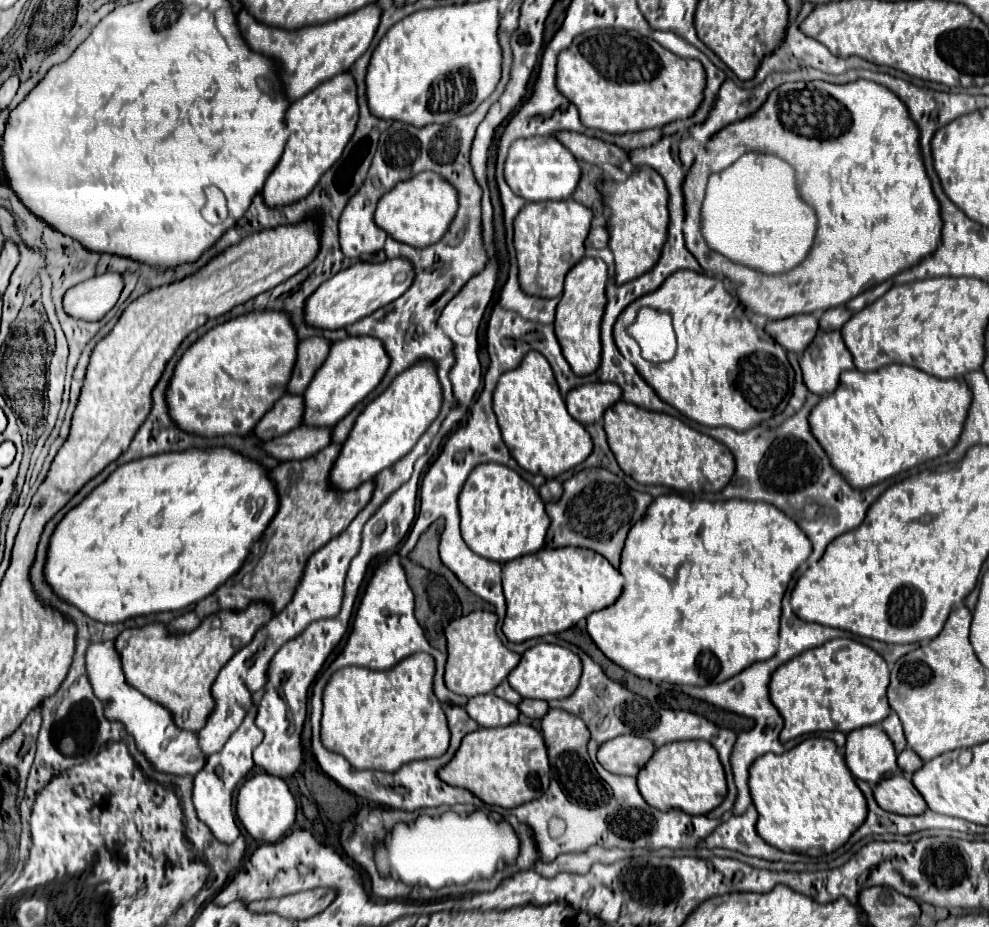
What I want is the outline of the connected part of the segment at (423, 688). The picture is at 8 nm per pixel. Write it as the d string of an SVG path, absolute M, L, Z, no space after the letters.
M428 654L408 656L384 672L358 666L348 666L334 672L324 688L322 744L332 752L342 754L358 770L396 772L406 762L442 756L448 750L450 732L444 708L434 694L434 674L436 664Z

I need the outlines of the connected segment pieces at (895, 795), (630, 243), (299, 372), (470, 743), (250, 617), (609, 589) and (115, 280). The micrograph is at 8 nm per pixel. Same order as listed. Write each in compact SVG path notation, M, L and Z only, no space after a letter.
M900 774L878 782L874 788L874 798L880 808L894 814L920 814L928 810L916 786Z
M644 166L622 184L604 180L600 190L604 192L606 208L610 208L608 230L616 260L616 284L624 284L636 280L636 276L642 276L660 260L660 248L664 248L664 240L668 240L668 188L658 172Z
M312 336L298 344L298 360L296 360L296 368L292 372L290 384L288 384L288 392L302 394L308 388L316 370L324 364L330 352L330 346L332 342L326 340L324 336Z
M520 722L502 728L480 728L464 736L456 756L440 770L440 778L474 792L486 804L516 808L540 798L548 790L550 764L544 738L538 730Z
M252 602L252 606L240 612L222 610L210 614L198 628L184 634L172 634L164 622L152 622L142 628L126 628L116 640L116 650L120 652L124 664L124 676L130 686L166 706L180 728L198 732L204 728L216 706L212 684L218 672L240 648L250 644L256 630L272 616L272 604Z
M544 548L544 552L510 560L502 566L502 586L508 604L502 630L510 642L564 632L592 612L614 604L622 594L622 580L620 570L598 552L586 548Z
M118 272L92 276L64 294L64 310L80 320L100 320L118 302L124 290L124 280Z

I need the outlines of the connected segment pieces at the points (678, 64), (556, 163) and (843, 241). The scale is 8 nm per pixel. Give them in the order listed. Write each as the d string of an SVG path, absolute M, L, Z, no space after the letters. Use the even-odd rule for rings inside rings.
M604 28L590 30L574 38L572 46L558 56L558 90L578 108L580 120L586 128L608 134L628 134L652 128L662 128L674 120L690 118L704 100L706 70L698 60L684 60L652 38L644 38L632 30Z
M534 136L534 138L520 138L510 146L504 176L508 186L522 196L526 202L540 202L540 200L568 200L580 182L580 164L564 148L556 138L548 136Z
M816 80L782 84L780 88L770 92L766 104L756 114L746 120L734 122L712 136L704 152L696 158L684 182L686 246L696 256L704 272L722 274L734 282L740 282L742 286L738 288L738 298L754 314L762 314L770 320L780 320L796 314L824 312L828 308L842 306L868 288L874 288L876 284L882 284L884 280L890 280L896 274L916 266L924 256L936 252L940 244L940 204L936 204L918 138L918 124L910 118L906 104L892 90L876 82L856 80L838 86ZM744 152L768 152L792 164L800 196L804 196L804 200L808 200L808 204L816 208L816 244L812 244L808 260L804 260L800 268L792 268L792 272L782 272L780 276L760 276L760 272L742 268L742 264L732 264L732 260L724 260L724 256L720 256L718 252L708 250L708 244L704 244L704 236L700 236L700 204L704 200L708 176L712 172L722 172L722 168L728 168Z

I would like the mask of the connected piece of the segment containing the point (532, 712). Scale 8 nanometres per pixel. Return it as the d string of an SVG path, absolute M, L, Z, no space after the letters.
M522 700L518 704L520 712L530 716L530 718L544 718L546 712L548 712L548 702L544 700Z

